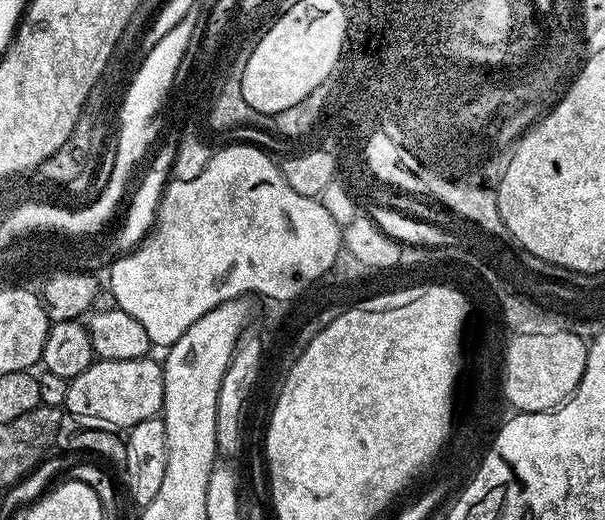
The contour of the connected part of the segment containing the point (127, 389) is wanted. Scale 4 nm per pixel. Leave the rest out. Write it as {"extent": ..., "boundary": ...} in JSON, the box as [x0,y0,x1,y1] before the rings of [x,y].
{"extent":[63,358,164,430],"boundary":[[[152,358],[142,360],[93,359],[82,374],[68,382],[63,411],[69,417],[101,420],[112,430],[127,430],[146,418],[160,416],[164,407],[164,369]]]}

